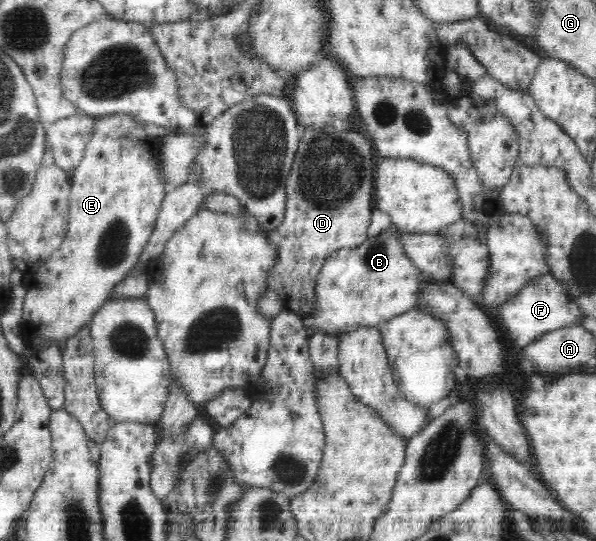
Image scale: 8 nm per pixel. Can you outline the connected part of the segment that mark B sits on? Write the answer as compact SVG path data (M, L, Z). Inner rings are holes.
M391 224L385 231L374 237L369 237L363 244L335 251L324 262L321 272L317 274L315 295L316 308L309 317L303 318L307 330L315 330L316 334L338 335L357 328L379 328L379 323L389 321L401 313L415 308L419 296L421 282L428 282L423 271L415 267L415 263L405 255L403 245L399 241L401 231Z

